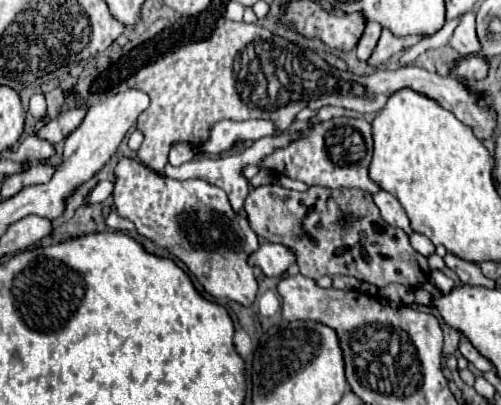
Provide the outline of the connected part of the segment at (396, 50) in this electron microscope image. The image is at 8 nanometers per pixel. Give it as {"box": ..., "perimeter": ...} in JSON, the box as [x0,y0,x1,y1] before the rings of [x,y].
{"box":[370,28,424,64],"perimeter":[[[384,28],[382,30],[382,36],[380,36],[380,40],[378,40],[378,46],[376,46],[376,50],[374,50],[374,54],[370,56],[370,64],[382,64],[382,62],[386,62],[388,58],[392,58],[394,54],[400,54],[400,52],[404,52],[406,48],[410,48],[410,46],[414,46],[416,42],[420,42],[424,36],[402,36],[402,38],[398,38],[398,36],[394,36],[388,28]]]}

